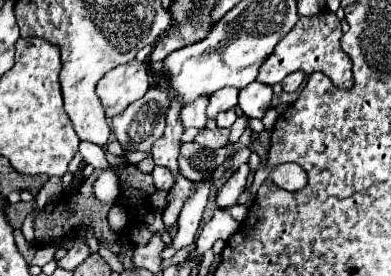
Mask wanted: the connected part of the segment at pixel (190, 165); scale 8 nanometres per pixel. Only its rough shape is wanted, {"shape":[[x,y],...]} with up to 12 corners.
{"shape":[[247,124],[239,142],[207,150],[183,144],[179,170],[193,182],[203,180],[227,156],[251,145]]}

